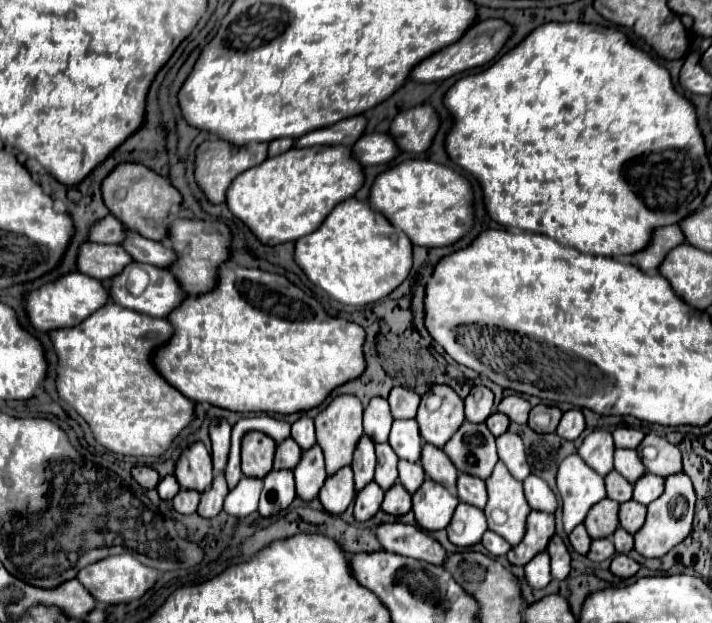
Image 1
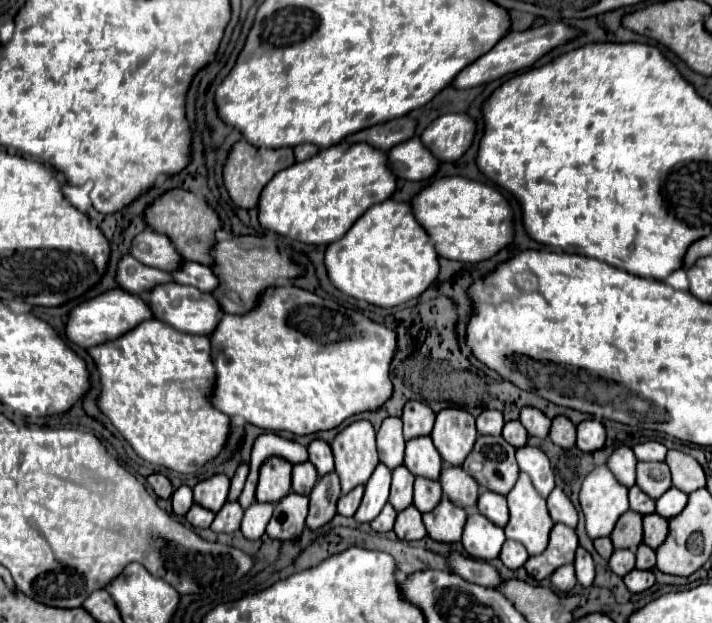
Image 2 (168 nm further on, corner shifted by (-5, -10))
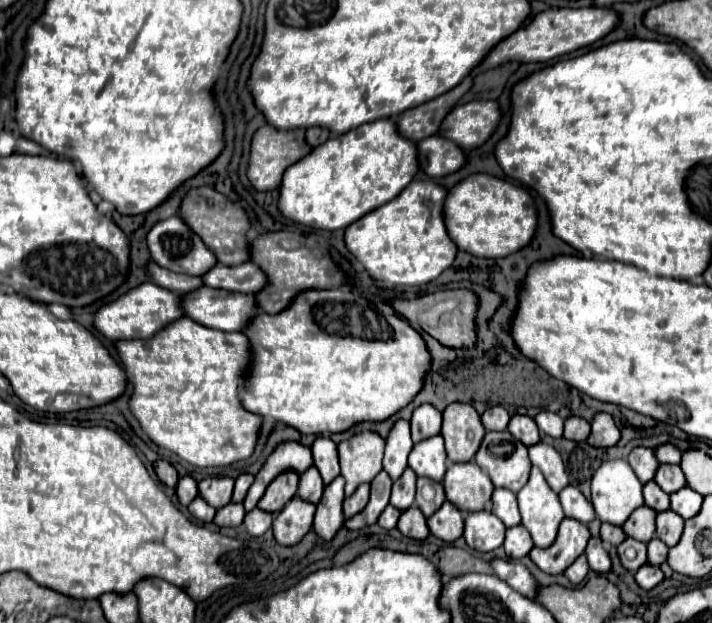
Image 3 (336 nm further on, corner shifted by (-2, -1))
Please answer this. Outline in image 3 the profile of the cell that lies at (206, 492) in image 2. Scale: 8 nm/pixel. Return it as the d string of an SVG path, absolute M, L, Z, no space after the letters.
M207 477L199 481L199 495L211 505L211 507L223 507L231 501L233 493L233 479L231 477Z

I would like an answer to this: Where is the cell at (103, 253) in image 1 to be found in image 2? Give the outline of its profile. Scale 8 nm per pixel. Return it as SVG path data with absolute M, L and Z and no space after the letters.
M124 256L118 264L118 276L116 276L120 288L128 290L130 294L146 294L158 284L168 284L174 282L172 274L162 272L158 268L146 266L138 262L134 256Z

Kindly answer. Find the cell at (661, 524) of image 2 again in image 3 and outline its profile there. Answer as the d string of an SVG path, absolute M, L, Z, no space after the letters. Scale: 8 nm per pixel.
M673 511L657 513L657 519L655 519L655 525L657 525L655 535L657 535L657 539L667 543L667 547L673 547L679 541L681 533L683 533L683 523L685 521Z

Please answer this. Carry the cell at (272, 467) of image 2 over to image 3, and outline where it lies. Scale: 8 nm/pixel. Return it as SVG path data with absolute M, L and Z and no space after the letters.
M283 471L279 473L267 487L267 491L263 493L261 501L259 501L259 509L263 511L279 511L283 509L283 505L297 493L297 483L299 483L299 475L295 471Z

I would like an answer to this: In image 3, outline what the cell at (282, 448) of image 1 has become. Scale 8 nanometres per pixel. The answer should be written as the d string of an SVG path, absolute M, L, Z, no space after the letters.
M311 465L307 471L303 471L299 475L299 489L297 489L297 495L303 499L303 501L309 501L309 503L317 503L323 495L323 479L317 471L315 465Z

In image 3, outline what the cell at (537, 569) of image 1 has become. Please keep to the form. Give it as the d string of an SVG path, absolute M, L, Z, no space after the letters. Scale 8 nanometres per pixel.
M581 555L579 559L575 559L575 563L573 565L569 565L567 567L567 571L563 573L573 585L579 585L583 579L585 579L585 575L589 573L589 565L587 565L587 559L585 559L585 555Z

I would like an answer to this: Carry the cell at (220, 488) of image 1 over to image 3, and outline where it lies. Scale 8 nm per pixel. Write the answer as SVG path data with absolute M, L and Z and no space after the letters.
M229 503L221 509L217 509L213 523L219 525L219 527L235 527L235 525L243 523L243 517L245 517L243 505L241 503Z

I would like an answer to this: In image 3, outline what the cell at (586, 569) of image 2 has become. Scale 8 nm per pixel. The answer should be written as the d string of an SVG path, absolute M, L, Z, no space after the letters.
M595 537L589 539L587 549L585 549L585 555L587 555L587 561L589 561L591 571L595 571L595 573L607 573L611 569L609 553L601 547L601 541L599 539L595 539Z

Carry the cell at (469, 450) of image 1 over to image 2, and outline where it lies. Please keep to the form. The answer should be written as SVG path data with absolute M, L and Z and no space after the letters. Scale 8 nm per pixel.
M478 436L474 450L462 466L482 490L506 496L520 474L516 462L516 448L502 440L502 436Z

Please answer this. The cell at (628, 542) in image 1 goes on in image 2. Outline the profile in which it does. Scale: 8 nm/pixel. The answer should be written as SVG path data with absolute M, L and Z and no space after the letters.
M640 544L636 556L638 556L638 560L636 560L638 570L652 570L656 566L656 552L650 546Z

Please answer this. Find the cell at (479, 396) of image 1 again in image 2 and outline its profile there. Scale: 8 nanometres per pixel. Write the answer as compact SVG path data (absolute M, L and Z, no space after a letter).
M484 410L476 418L476 426L480 434L490 434L490 436L500 436L504 428L504 418L498 410Z

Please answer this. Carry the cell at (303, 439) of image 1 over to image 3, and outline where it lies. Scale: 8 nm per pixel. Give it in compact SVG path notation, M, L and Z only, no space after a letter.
M317 437L311 445L313 463L319 469L323 483L329 483L339 475L339 461L337 461L337 445L329 437Z

